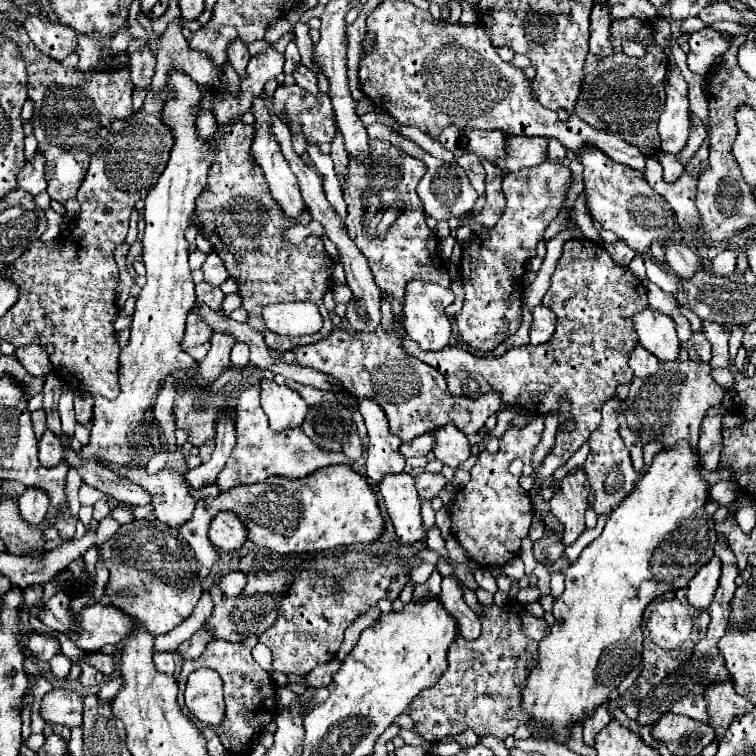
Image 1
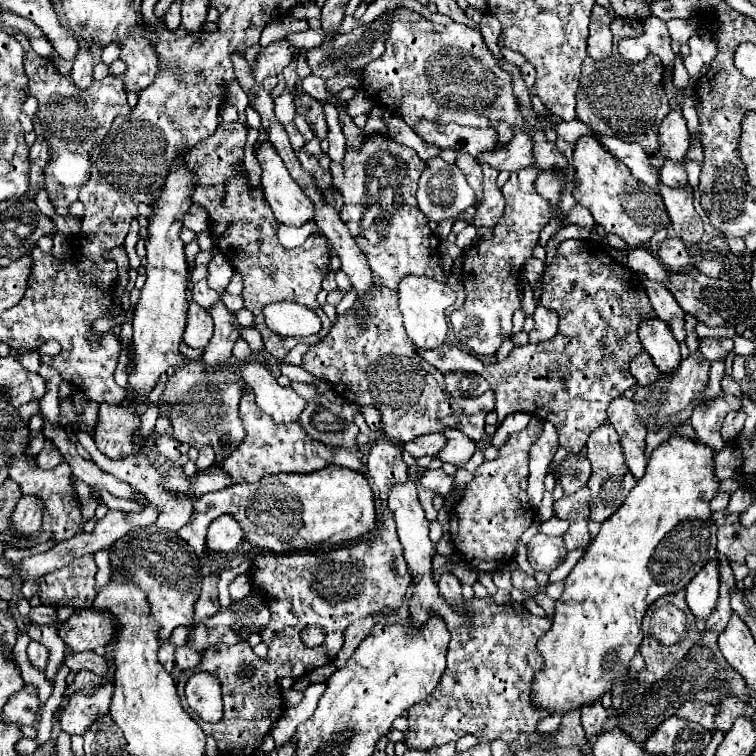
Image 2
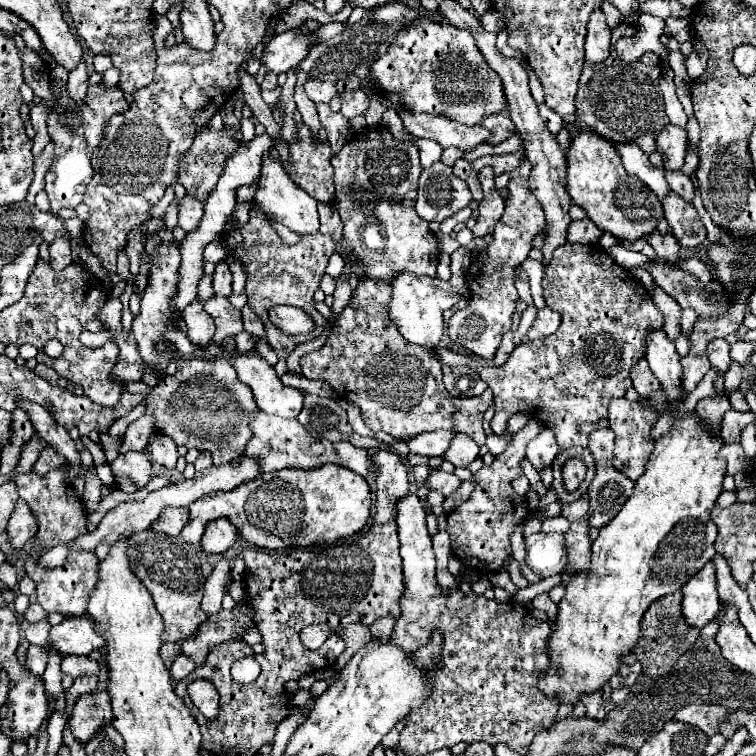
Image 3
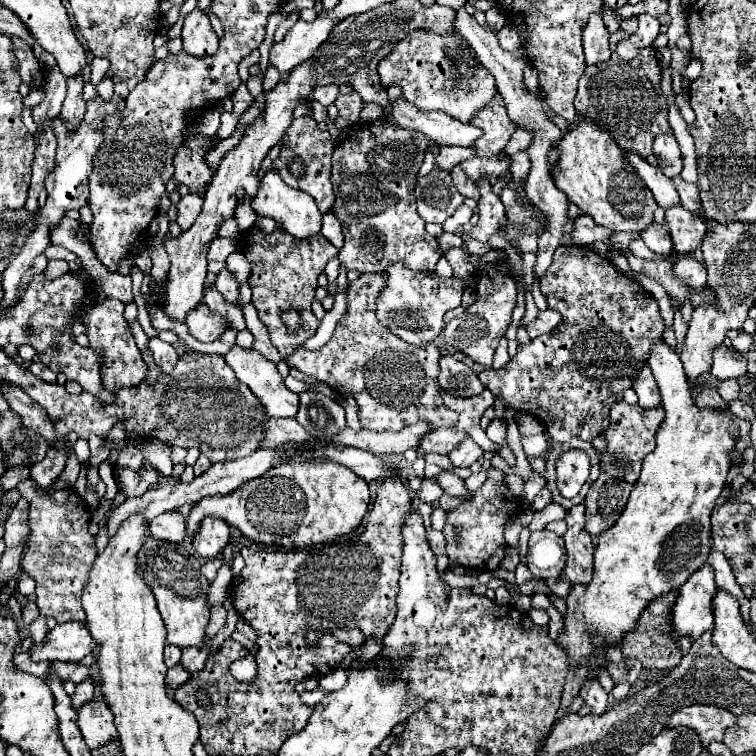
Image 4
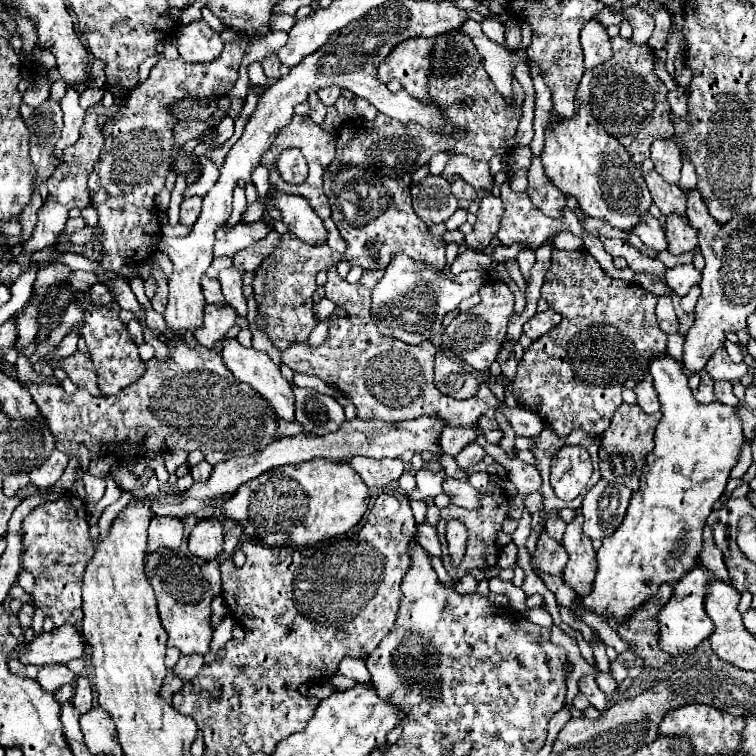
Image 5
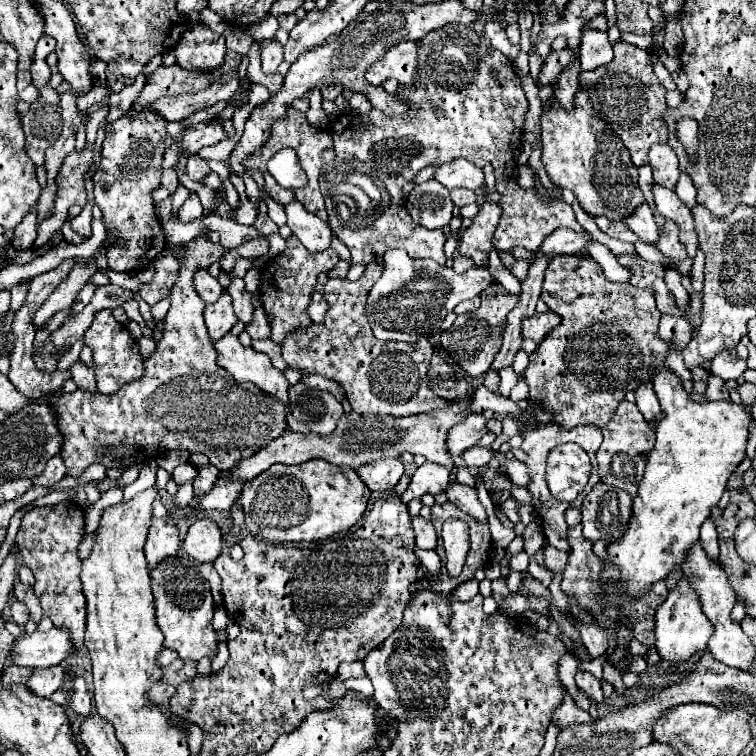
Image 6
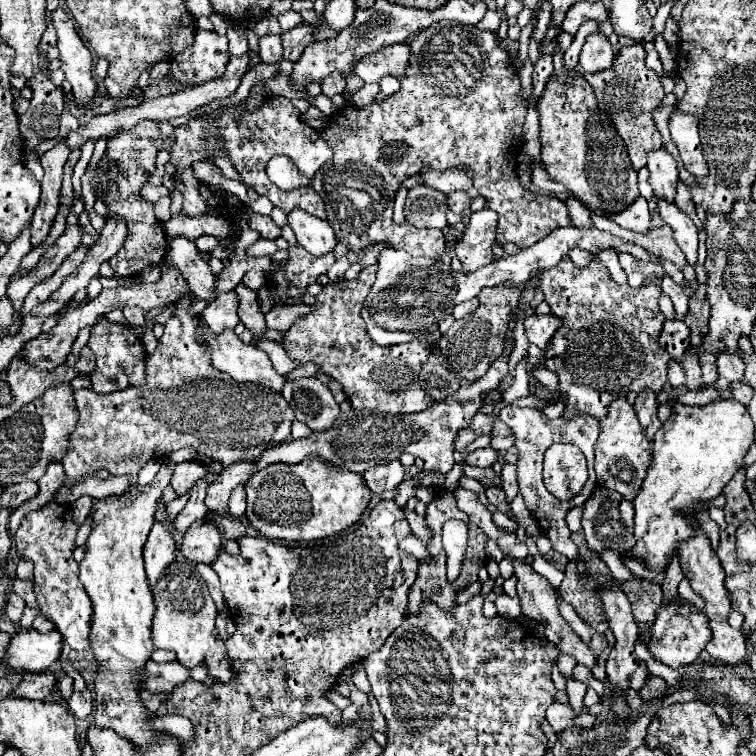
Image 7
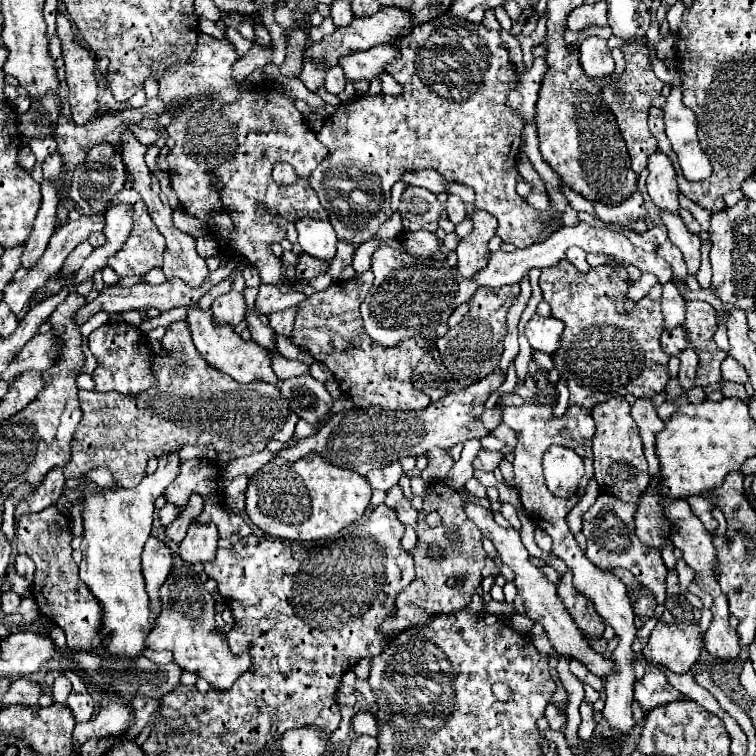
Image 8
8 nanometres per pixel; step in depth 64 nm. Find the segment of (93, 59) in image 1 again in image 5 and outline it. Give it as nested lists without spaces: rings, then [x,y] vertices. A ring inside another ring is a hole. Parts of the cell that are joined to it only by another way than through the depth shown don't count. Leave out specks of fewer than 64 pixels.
[[[68,84],[66,96],[60,102],[60,108],[64,112],[64,128],[62,128],[62,138],[56,142],[56,148],[54,148],[56,164],[60,160],[60,154],[78,140],[78,134],[80,134],[80,128],[82,128],[82,120],[84,120],[84,108],[78,104],[78,98],[80,98],[78,90]]]

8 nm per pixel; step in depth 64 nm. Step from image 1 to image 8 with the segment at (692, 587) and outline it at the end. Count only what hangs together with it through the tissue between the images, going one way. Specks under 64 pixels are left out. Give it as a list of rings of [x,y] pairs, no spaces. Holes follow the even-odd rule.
[[[658,620],[642,654],[648,662],[662,664],[672,672],[682,674],[688,672],[692,664],[700,658],[702,646],[704,646],[704,634],[700,632],[696,620],[670,622],[670,624]]]

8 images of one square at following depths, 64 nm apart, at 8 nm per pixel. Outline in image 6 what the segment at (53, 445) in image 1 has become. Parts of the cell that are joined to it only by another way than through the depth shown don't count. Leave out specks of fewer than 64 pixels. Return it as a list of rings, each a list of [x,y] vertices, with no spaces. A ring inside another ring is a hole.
[[[60,454],[52,456],[52,460],[48,460],[42,476],[36,476],[36,480],[32,480],[34,484],[40,484],[40,486],[54,486],[58,484],[62,478],[66,476],[66,466],[64,466],[64,460]]]

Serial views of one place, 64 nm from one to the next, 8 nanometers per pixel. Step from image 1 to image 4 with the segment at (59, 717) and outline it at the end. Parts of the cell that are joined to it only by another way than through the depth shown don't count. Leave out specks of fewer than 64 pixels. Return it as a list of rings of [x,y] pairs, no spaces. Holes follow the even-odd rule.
[[[96,698],[88,704],[82,704],[76,722],[88,748],[98,748],[110,738],[118,736],[114,728],[112,710],[108,708],[108,704],[104,704],[104,698]]]

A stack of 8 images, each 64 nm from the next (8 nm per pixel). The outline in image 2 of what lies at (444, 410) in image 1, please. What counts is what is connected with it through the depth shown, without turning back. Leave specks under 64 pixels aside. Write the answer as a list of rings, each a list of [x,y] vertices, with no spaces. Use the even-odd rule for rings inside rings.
[[[376,286],[370,296],[364,296],[362,302],[338,316],[328,336],[304,354],[302,368],[318,378],[330,380],[336,392],[340,396],[344,394],[348,402],[376,406],[382,412],[384,432],[400,442],[442,432],[446,426],[458,428],[478,442],[484,434],[486,414],[496,408],[492,390],[476,398],[448,396],[446,388],[442,388],[444,376],[420,358],[412,340],[408,340],[400,320],[396,292],[390,288]],[[356,310],[364,310],[370,316],[356,318]]]

